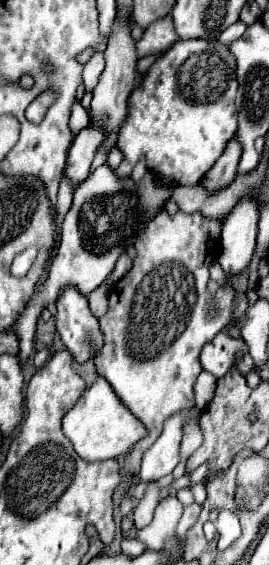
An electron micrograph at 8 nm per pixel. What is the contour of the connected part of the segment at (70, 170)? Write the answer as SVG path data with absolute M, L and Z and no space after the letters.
M90 121L90 125L76 135L68 151L68 161L64 171L74 185L80 185L90 175L90 165L94 161L94 155L100 143L104 141L104 135L106 135L106 129L102 129L102 123L94 125L94 121Z

